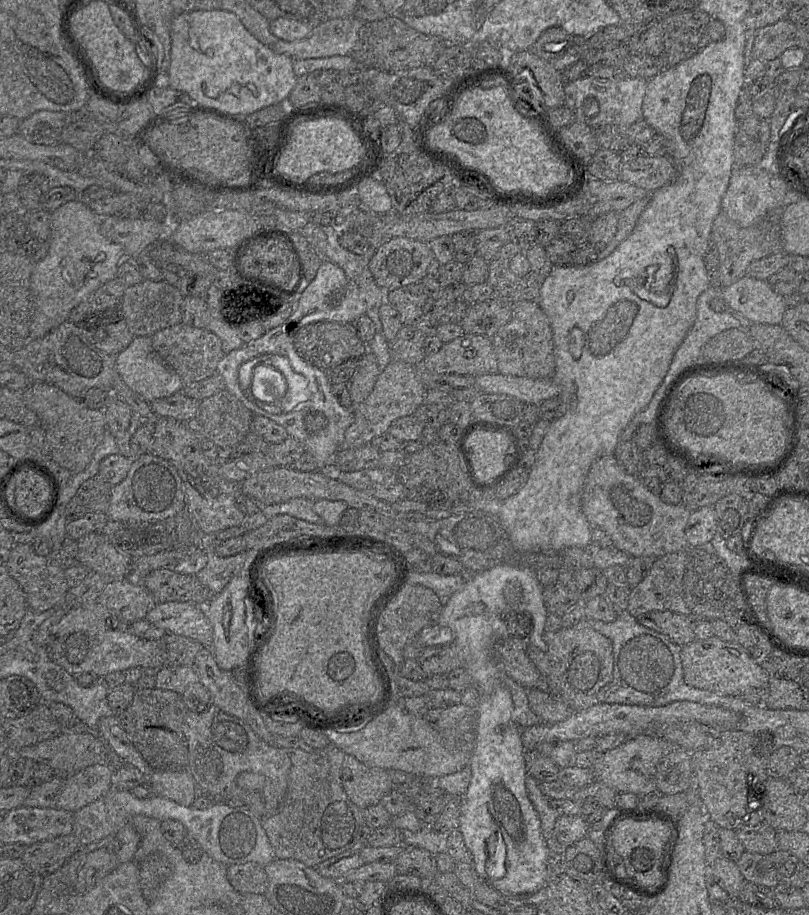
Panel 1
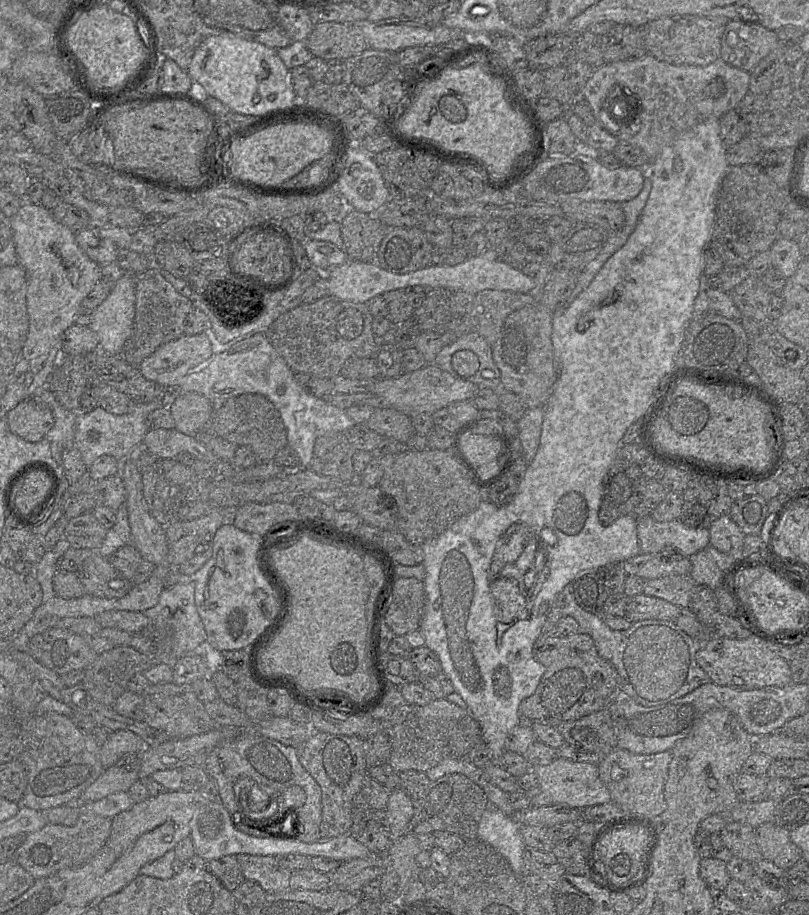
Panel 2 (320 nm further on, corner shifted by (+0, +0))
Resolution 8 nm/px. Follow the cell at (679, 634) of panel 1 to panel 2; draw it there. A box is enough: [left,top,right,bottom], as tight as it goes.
[625,593,680,623]

